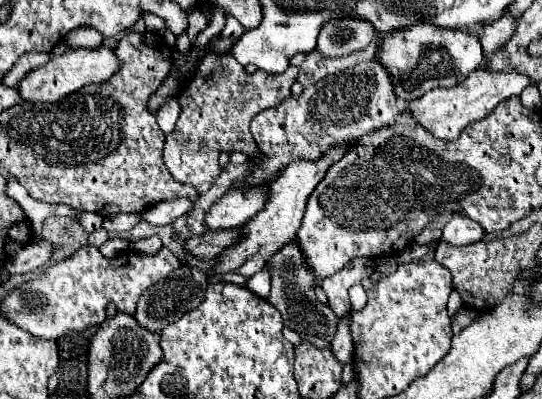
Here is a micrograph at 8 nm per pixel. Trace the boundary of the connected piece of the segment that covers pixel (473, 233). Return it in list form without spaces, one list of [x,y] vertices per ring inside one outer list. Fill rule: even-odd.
[[[455,213],[453,219],[443,227],[443,241],[451,243],[451,245],[469,245],[469,243],[477,243],[483,237],[483,229],[479,223],[471,221],[465,215]]]

